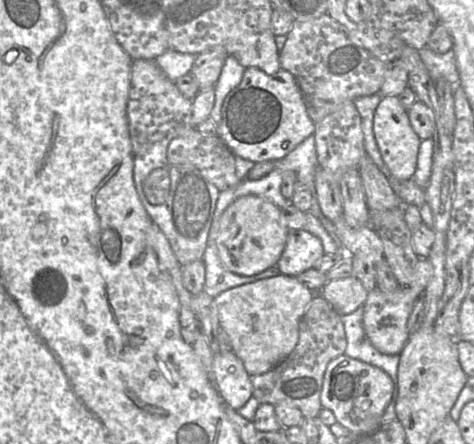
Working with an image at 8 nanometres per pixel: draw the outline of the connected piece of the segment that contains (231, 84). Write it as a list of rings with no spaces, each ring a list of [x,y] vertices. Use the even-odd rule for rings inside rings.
[[[228,56],[225,60],[220,76],[213,86],[215,91],[215,104],[209,115],[209,118],[217,125],[221,121],[223,101],[228,93],[241,82],[245,69],[233,56]]]

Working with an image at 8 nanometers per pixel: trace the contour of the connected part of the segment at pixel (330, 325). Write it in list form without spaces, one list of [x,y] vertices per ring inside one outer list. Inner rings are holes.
[[[314,296],[300,320],[299,336],[292,352],[269,371],[263,374],[251,375],[252,396],[260,404],[269,403],[275,405],[278,402],[286,402],[297,407],[304,417],[318,418],[318,414],[323,408],[320,396],[325,370],[331,360],[345,355],[346,346],[347,337],[341,320],[341,314],[323,296]]]

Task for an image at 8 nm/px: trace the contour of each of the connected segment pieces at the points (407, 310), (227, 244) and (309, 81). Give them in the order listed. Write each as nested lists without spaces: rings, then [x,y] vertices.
[[[419,258],[408,287],[387,293],[375,287],[368,293],[364,304],[363,329],[368,340],[378,351],[387,355],[400,355],[411,335],[407,328],[409,316],[432,276],[433,265],[430,259]]]
[[[256,195],[236,199],[223,212],[216,238],[218,255],[229,271],[252,276],[274,267],[285,248],[289,228],[284,225],[281,208]]]
[[[327,13],[309,20],[295,20],[286,36],[286,42],[279,51],[280,67],[296,78],[307,113],[314,123],[318,123],[346,101],[354,101],[361,96],[380,92],[385,73],[391,62],[383,62],[372,55],[371,52],[361,46],[359,40],[344,25]]]

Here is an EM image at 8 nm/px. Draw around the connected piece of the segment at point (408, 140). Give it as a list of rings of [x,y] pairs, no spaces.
[[[382,97],[374,114],[373,134],[382,160],[390,171],[390,174],[398,180],[413,179],[422,140],[412,128],[408,110],[403,107],[398,97]]]

